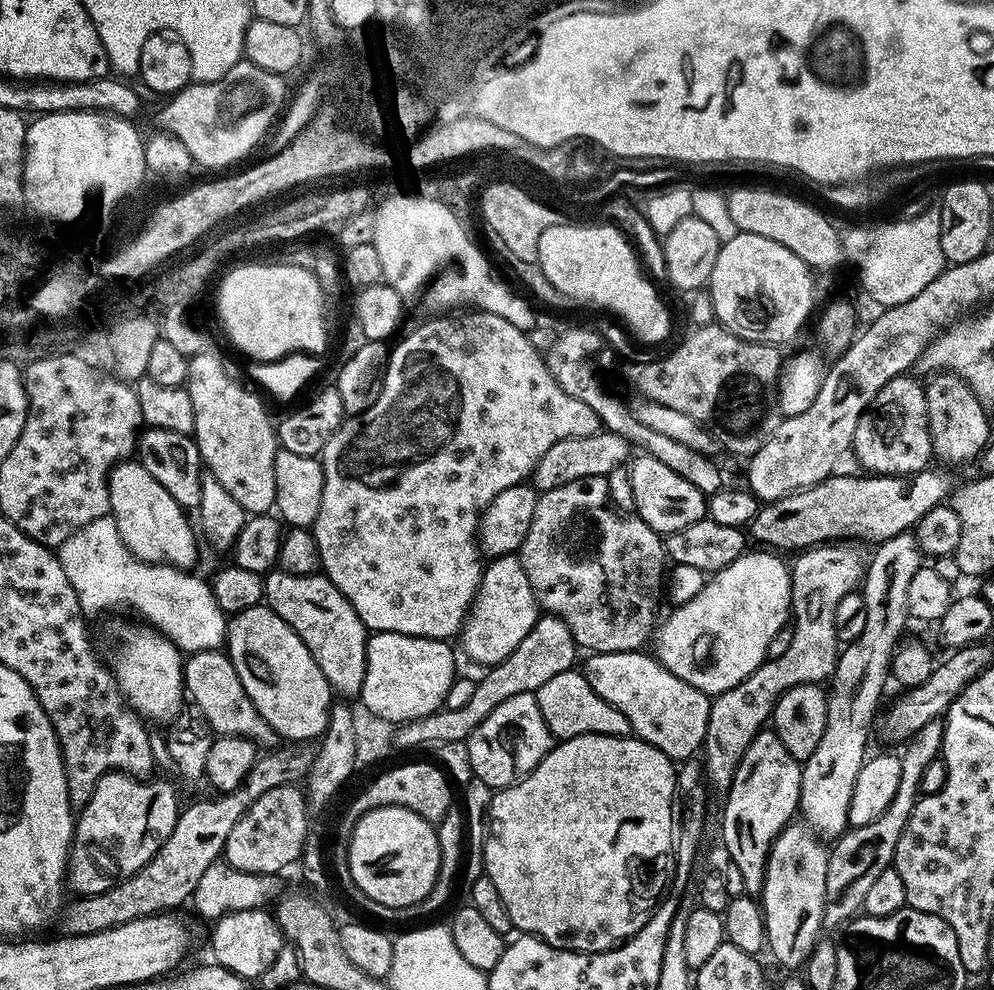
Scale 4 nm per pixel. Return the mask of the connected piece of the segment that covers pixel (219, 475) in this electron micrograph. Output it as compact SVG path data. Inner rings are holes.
M204 356L194 364L190 393L196 418L194 439L200 448L201 461L212 467L209 468L211 475L234 494L234 500L243 506L245 513L271 513L276 502L274 462L278 437L274 420L268 417L263 402L238 381L232 380L216 356Z

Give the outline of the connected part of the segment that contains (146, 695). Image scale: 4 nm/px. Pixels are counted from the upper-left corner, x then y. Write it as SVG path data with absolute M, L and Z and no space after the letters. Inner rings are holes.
M144 622L136 623L140 624L120 624L112 632L112 673L128 705L145 721L157 720L160 724L166 723L167 720L175 721L175 716L180 712L180 703L186 700L182 653L163 632Z

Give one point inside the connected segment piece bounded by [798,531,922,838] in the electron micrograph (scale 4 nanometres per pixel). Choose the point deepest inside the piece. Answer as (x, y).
(863, 666)

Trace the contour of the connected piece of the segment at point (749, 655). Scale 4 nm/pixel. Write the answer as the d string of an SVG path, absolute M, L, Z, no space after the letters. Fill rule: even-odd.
M745 551L743 556L730 562L730 566L711 573L705 579L702 590L698 590L698 594L694 594L694 598L685 604L675 605L671 609L673 612L665 618L664 625L662 620L655 629L656 659L670 670L670 674L678 674L682 682L690 682L690 686L702 690L709 698L721 696L754 674L754 670L758 670L767 657L770 638L774 638L774 634L778 634L778 630L789 623L792 607L792 574L789 565L786 560L784 564L784 556L775 551L760 551L764 552Z

